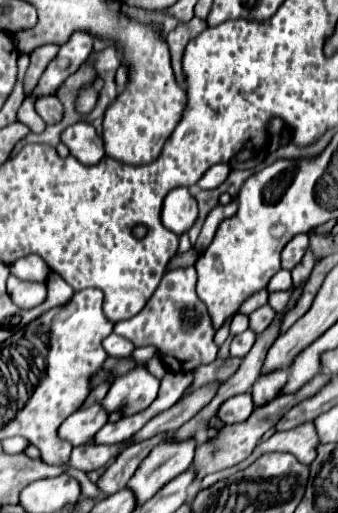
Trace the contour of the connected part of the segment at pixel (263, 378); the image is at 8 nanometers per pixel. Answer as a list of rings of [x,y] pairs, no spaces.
[[[274,370],[268,374],[260,374],[258,380],[252,386],[252,398],[256,406],[264,406],[270,402],[272,396],[276,396],[276,388],[284,386],[284,380],[288,380],[286,370]]]

